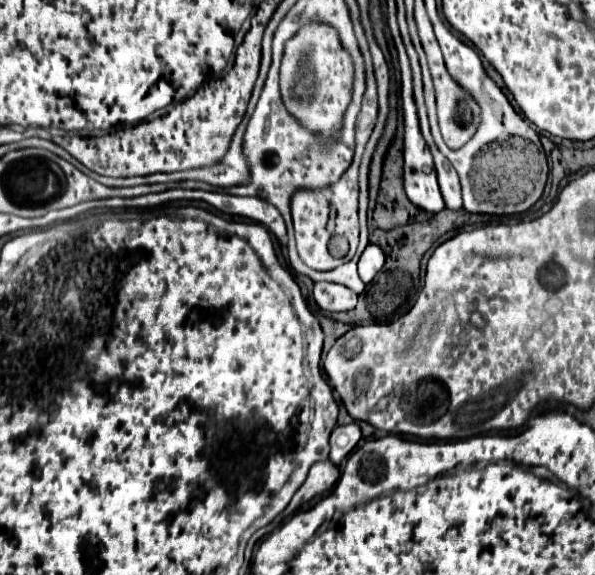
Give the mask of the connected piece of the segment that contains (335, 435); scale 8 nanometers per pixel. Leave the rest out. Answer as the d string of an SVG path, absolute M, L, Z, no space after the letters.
M349 423L349 425L337 425L331 433L331 461L335 465L339 465L351 451L353 447L359 443L361 439L361 427L357 423Z

